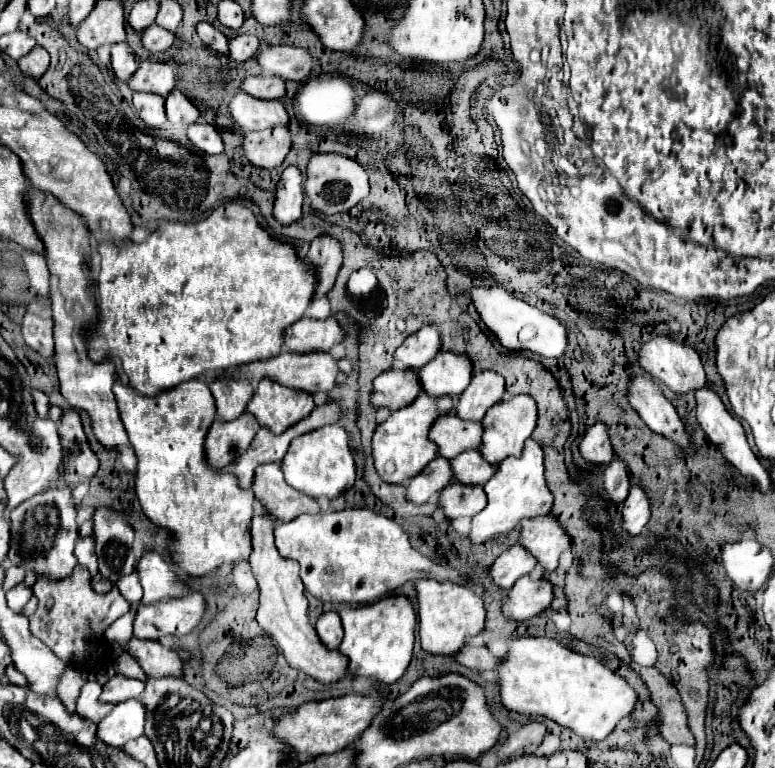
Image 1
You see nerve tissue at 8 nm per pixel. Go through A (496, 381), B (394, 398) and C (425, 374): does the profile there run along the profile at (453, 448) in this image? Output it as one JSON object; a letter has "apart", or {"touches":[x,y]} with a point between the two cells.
{"A":{"touches":[466,421]},"B":"apart","C":"apart"}

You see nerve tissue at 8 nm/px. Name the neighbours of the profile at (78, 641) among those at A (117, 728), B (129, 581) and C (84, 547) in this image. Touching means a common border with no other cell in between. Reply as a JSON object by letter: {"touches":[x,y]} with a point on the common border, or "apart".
{"A":"apart","B":{"touches":[123,596]},"C":{"touches":[85,569]}}

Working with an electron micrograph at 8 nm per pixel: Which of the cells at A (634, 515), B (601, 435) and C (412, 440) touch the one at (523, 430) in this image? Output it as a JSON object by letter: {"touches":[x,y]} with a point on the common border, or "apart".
{"A":"apart","B":"apart","C":"apart"}

